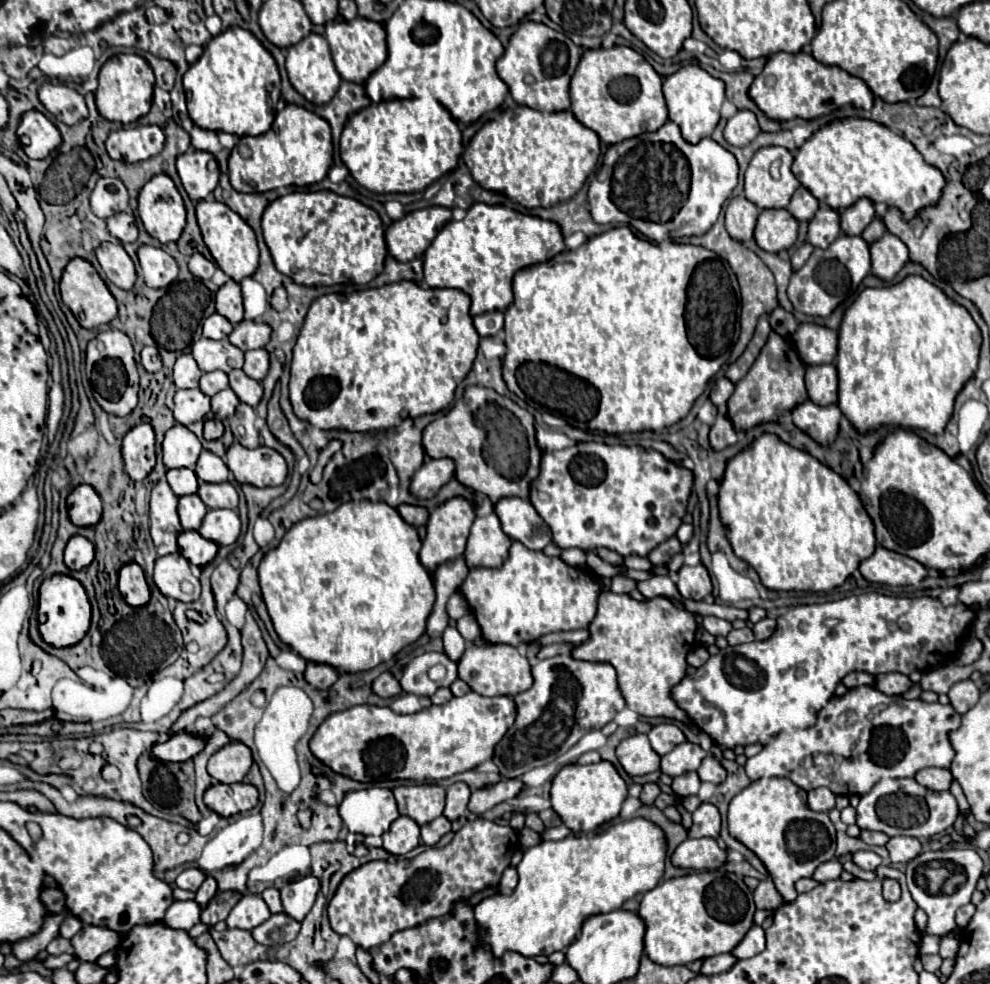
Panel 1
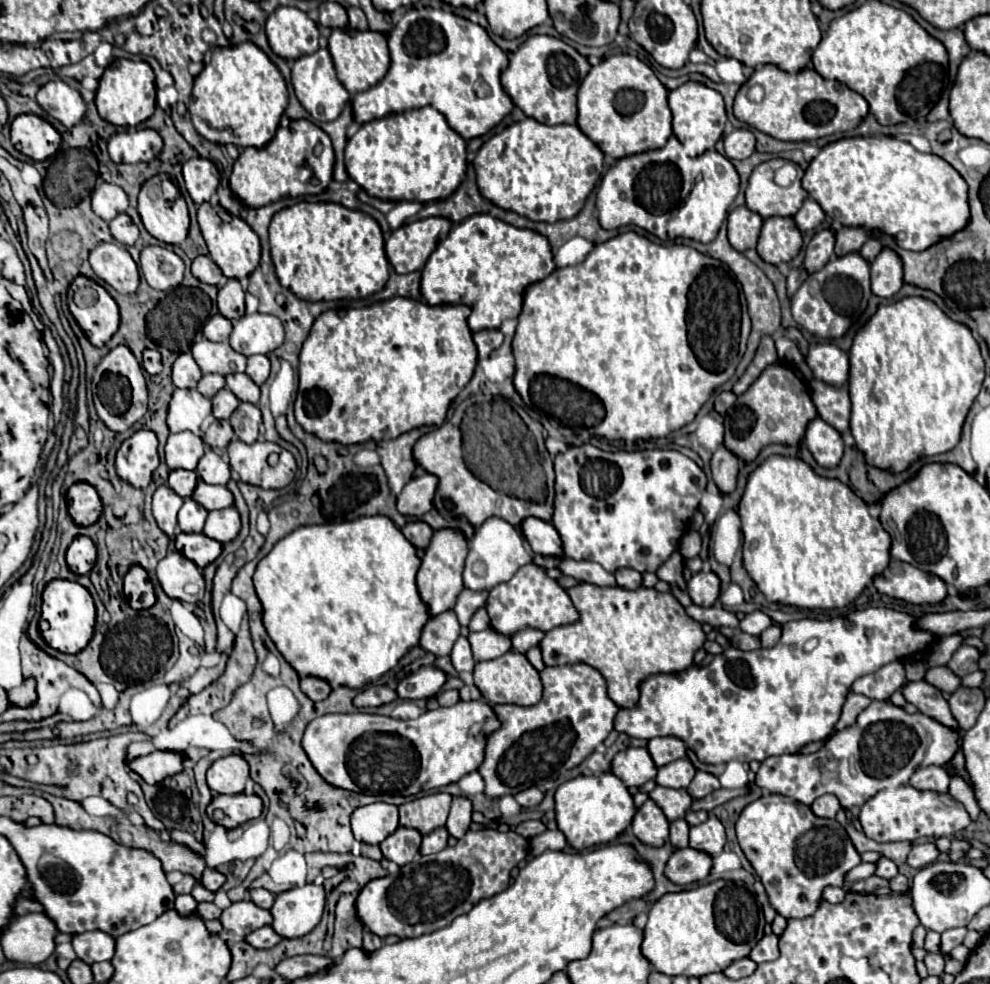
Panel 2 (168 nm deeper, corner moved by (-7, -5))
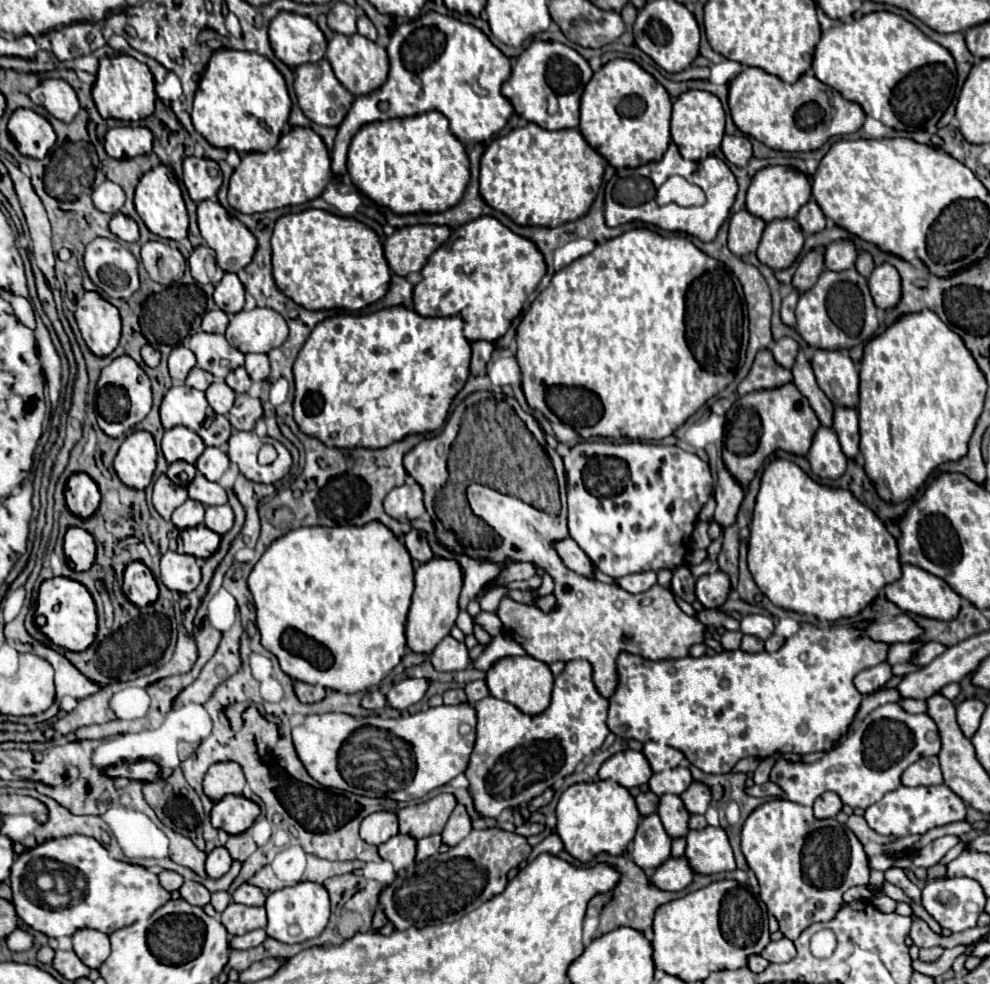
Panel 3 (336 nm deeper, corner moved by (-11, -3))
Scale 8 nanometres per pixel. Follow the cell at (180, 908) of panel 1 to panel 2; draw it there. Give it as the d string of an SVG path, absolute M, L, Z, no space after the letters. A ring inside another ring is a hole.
M179 895L175 899L175 911L181 917L195 917L195 915L199 915L197 913L197 901L191 895Z

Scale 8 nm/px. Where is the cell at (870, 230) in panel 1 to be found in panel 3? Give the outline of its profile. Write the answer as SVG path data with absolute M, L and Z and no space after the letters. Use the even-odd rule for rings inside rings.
M861 251L859 253L859 257L857 257L857 263L855 263L855 269L861 273L861 275L865 275L865 279L871 275L871 271L873 271L873 259L871 259L871 255L869 253L865 253L865 251Z

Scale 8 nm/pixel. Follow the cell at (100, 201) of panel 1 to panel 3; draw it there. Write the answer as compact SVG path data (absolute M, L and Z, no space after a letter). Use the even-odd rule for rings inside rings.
M103 181L99 187L93 189L91 199L93 199L93 205L99 211L115 215L123 207L123 203L125 203L125 193L123 193L123 189L117 183Z

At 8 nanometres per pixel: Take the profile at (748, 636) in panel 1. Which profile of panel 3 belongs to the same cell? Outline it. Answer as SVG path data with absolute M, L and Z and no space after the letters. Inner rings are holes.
M745 635L743 641L741 641L741 651L745 653L759 653L763 649L763 641L759 641L757 637L753 635Z

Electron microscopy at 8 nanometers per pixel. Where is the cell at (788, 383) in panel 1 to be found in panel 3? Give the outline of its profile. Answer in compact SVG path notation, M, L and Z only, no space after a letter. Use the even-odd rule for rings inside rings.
M787 383L779 389L753 391L745 397L739 397L737 405L727 411L727 425L723 437L723 463L729 475L741 483L743 489L749 487L757 469L773 451L787 451L791 455L807 455L817 427L821 427L815 411L809 401L799 393L793 383Z

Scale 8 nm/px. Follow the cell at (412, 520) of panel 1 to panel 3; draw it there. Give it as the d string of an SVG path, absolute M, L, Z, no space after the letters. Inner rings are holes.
M415 529L409 531L405 535L405 547L407 547L411 559L417 559L419 563L427 563L429 559L433 559L433 553L427 543L427 535L421 531L415 531Z

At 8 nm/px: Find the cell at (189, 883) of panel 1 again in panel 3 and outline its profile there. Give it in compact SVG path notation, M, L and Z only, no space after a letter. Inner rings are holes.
M161 871L161 873L159 873L159 883L161 883L169 893L173 893L173 891L177 891L177 889L183 885L183 877L181 877L179 873L175 873L175 871Z

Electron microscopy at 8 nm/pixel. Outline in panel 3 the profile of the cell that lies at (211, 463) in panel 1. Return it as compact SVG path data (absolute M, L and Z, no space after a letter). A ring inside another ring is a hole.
M205 447L205 451L199 455L195 467L209 479L209 481L219 481L223 473L229 467L229 457L223 449L219 447Z

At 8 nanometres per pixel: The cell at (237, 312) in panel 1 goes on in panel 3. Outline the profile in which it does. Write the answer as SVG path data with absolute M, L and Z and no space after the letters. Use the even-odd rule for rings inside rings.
M225 273L215 287L213 299L227 315L239 313L245 305L245 287L235 273Z

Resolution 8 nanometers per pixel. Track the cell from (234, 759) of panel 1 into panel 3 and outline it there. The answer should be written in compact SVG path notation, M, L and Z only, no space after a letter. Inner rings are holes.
M233 761L215 763L209 767L203 779L203 793L213 801L221 801L225 795L241 795L245 787L245 775L241 767Z

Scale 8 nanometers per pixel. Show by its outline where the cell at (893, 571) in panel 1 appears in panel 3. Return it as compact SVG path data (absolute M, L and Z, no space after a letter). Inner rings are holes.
M903 565L903 577L899 581L887 585L885 593L887 593L887 599L891 603L895 603L899 609L921 615L921 617L937 619L937 621L955 619L961 609L961 597L943 579L929 575L921 567L913 567L913 565Z

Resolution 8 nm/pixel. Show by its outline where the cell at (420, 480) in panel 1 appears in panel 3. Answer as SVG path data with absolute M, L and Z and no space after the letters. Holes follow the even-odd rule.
M411 481L405 483L401 487L395 487L383 501L383 509L387 515L391 515L393 519L405 523L405 521L413 521L419 519L425 513L423 507L423 493L421 487Z

